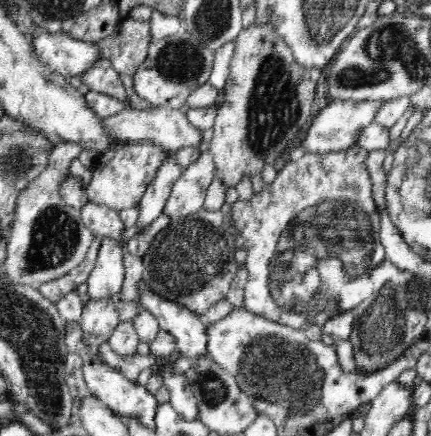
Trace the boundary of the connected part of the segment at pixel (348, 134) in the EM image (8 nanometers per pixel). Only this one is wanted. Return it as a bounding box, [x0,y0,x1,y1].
[299,99,380,155]

